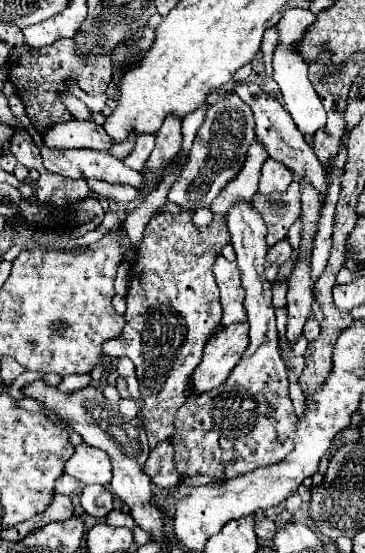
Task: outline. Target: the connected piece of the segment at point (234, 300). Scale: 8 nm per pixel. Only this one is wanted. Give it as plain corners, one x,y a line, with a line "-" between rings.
219,254
213,262
213,276
221,290
221,306
223,306
223,322
221,324
227,326
233,322
245,322
247,320
245,306
243,306
245,290
241,286
239,266
231,264
229,260
223,258
223,254

